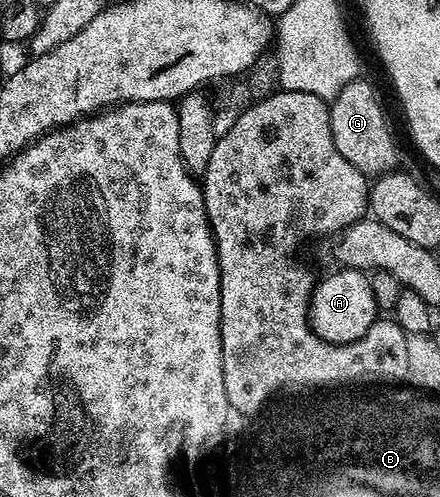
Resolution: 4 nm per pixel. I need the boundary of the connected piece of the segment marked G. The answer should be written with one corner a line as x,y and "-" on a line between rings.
359,78
344,86
340,94
329,101
330,125
336,150
356,166
363,176
377,178
384,172
395,171
398,164
398,148
394,145
394,136
390,133
390,124
386,121
386,112
382,109
382,100
378,92
365,78

